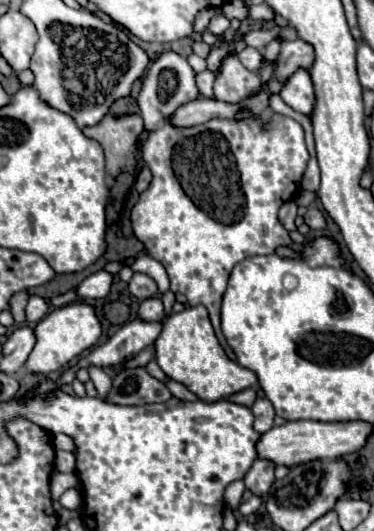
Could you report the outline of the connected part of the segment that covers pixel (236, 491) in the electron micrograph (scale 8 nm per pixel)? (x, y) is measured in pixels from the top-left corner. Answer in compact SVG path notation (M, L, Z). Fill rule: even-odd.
M236 480L232 484L226 486L226 492L224 492L224 502L230 506L230 508L236 508L242 500L242 494L244 494L244 482L242 480Z

